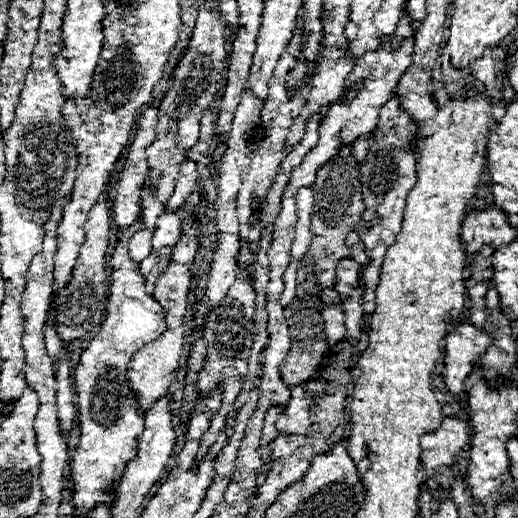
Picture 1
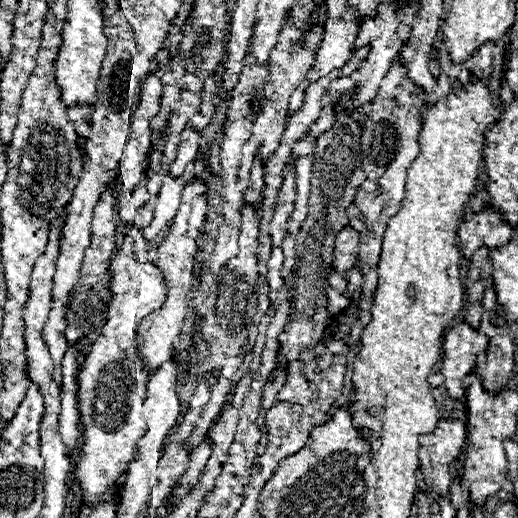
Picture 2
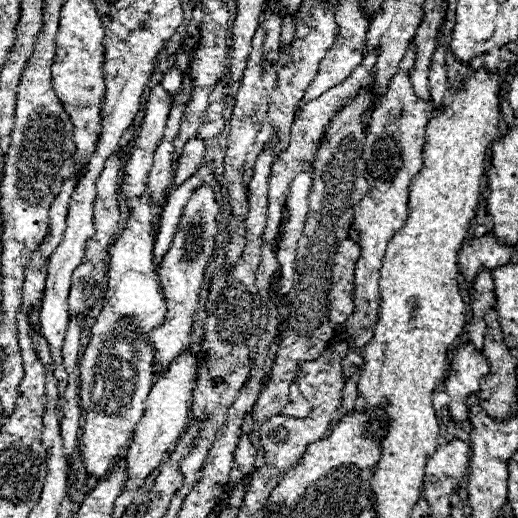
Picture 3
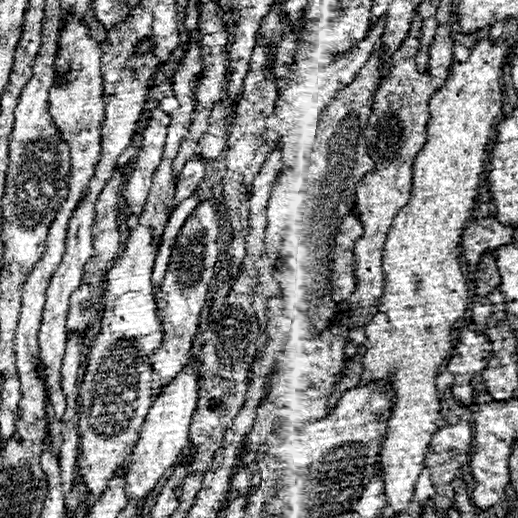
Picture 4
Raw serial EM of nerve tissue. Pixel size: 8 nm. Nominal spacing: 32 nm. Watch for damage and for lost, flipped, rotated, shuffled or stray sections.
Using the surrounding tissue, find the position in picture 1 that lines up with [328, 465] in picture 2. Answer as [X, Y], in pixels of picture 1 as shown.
[327, 494]

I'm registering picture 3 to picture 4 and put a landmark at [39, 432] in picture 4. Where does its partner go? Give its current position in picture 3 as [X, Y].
[41, 410]

